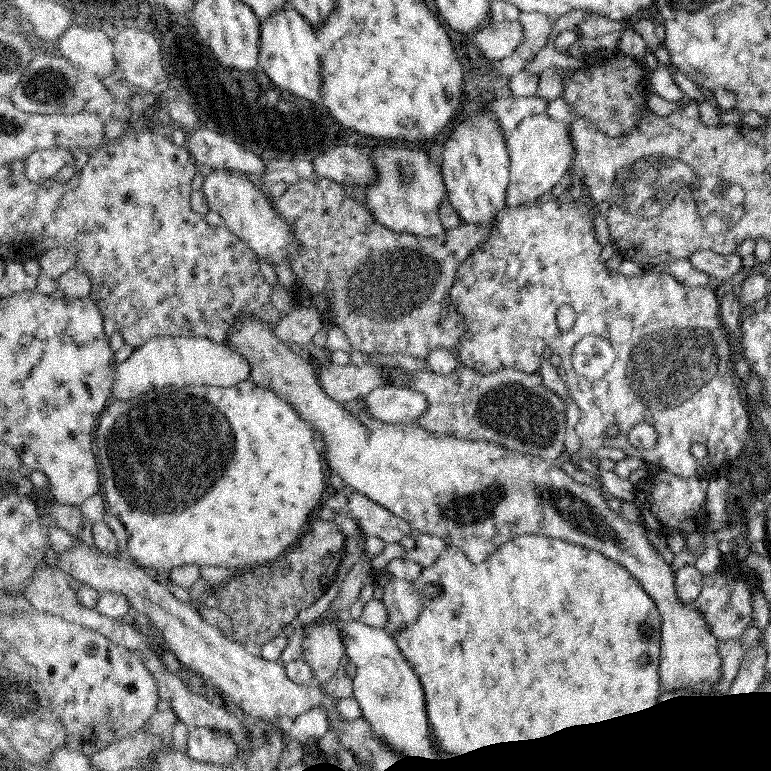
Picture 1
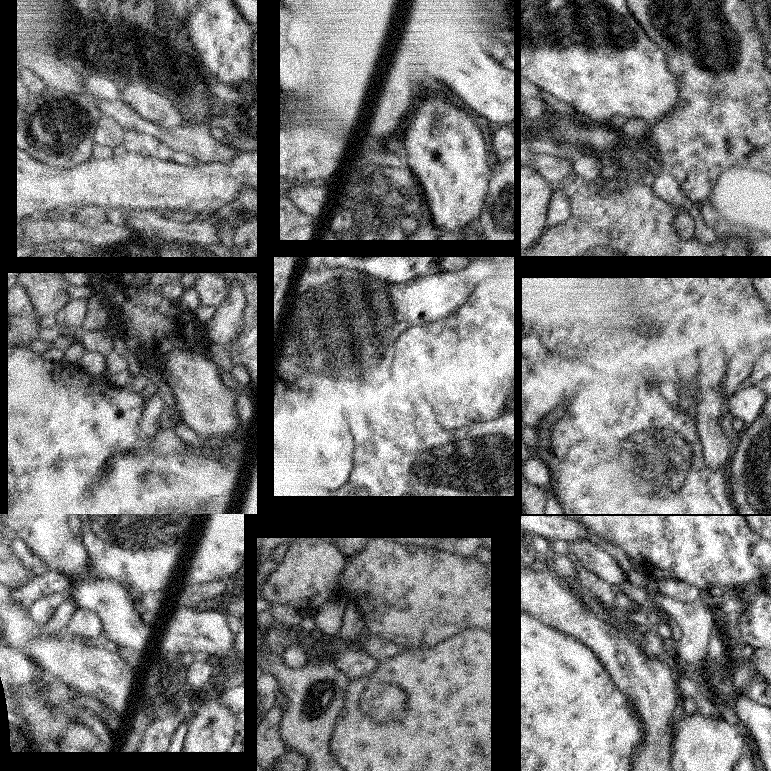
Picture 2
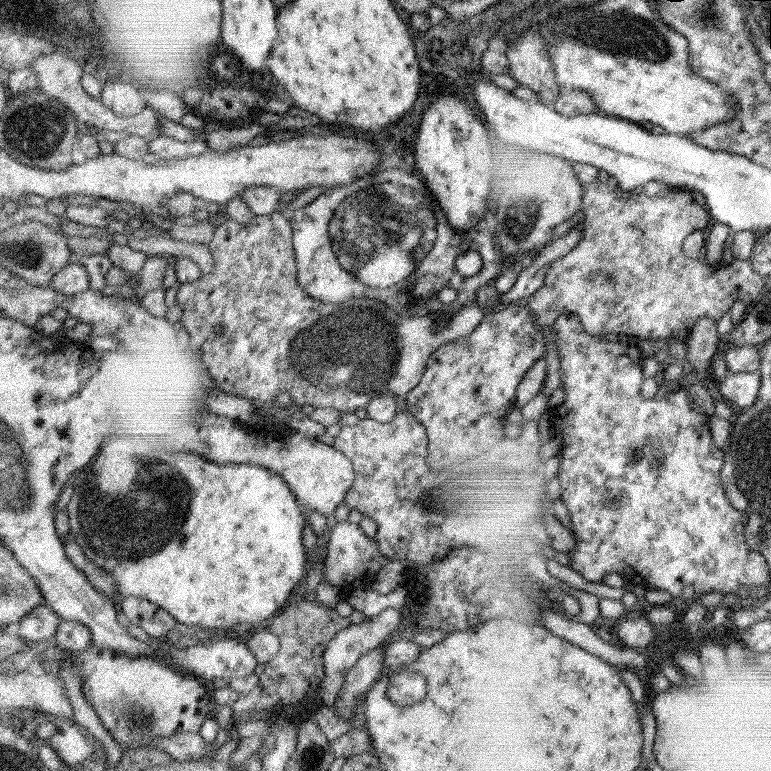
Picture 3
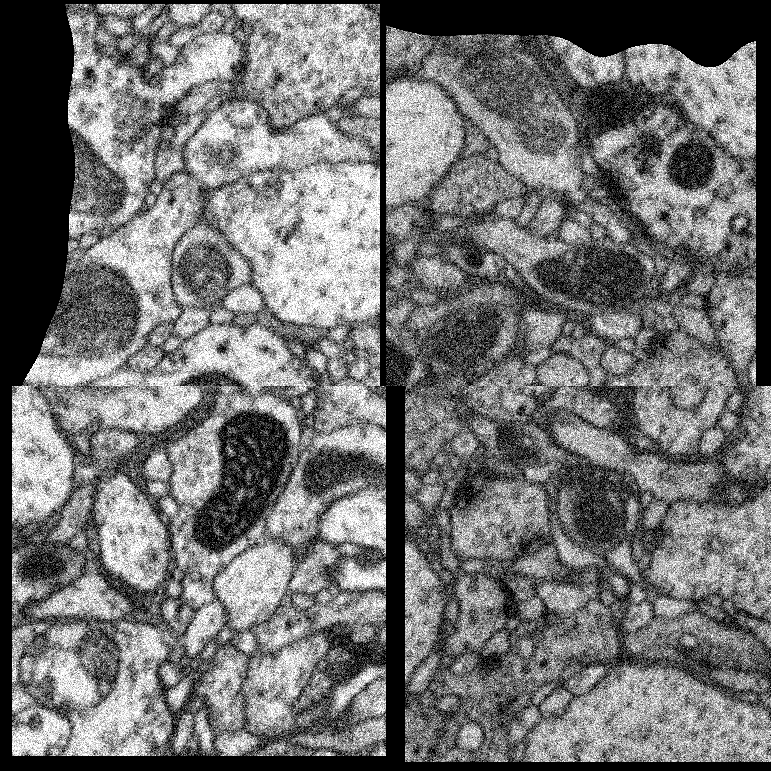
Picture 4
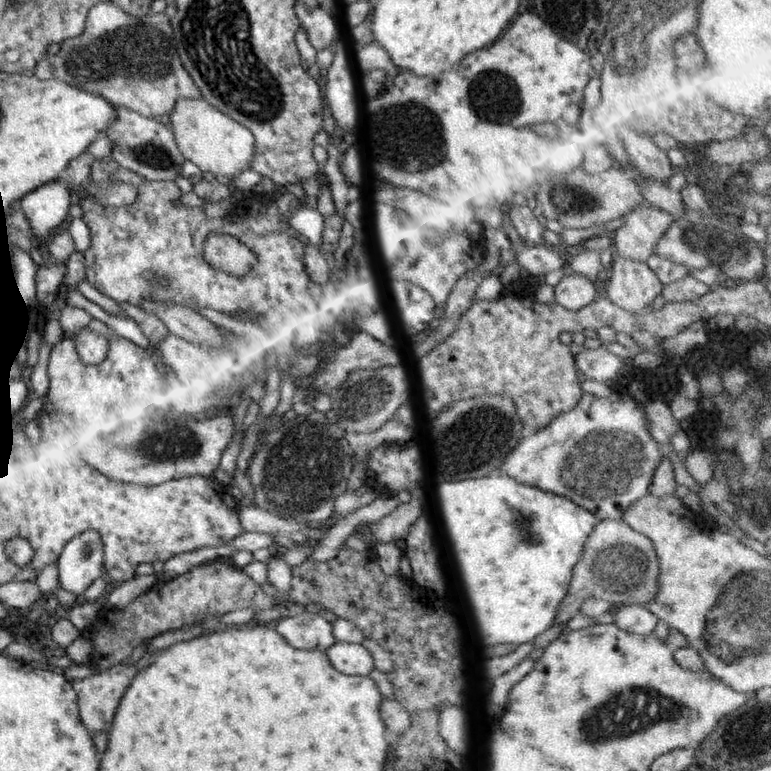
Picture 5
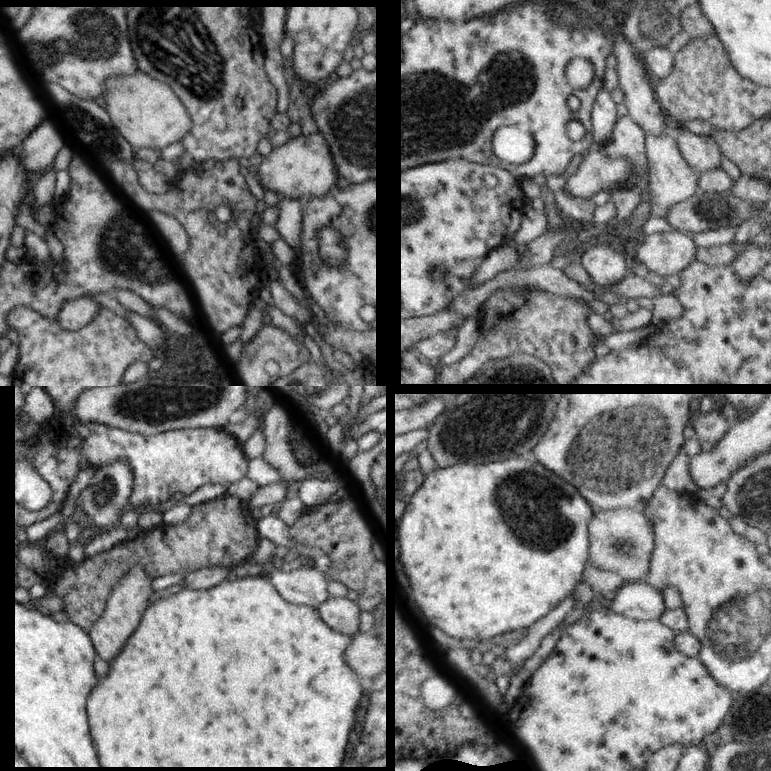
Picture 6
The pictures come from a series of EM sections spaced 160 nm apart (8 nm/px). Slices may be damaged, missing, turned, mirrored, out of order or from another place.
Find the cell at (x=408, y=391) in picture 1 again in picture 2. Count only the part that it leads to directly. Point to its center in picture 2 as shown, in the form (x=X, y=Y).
(x=322, y=443)

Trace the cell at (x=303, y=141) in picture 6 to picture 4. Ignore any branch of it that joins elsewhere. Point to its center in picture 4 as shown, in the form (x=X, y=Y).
(x=92, y=596)

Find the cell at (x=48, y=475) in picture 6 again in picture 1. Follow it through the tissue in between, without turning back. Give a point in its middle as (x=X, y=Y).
(x=675, y=369)

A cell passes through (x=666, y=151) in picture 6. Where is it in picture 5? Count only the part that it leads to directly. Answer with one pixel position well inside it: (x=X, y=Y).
(x=641, y=227)

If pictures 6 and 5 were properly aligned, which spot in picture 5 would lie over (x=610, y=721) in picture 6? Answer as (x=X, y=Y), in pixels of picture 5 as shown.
(x=600, y=737)

